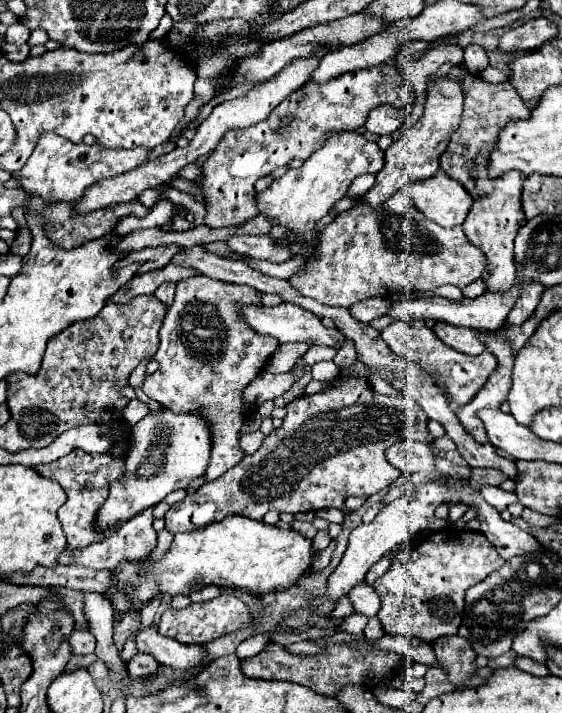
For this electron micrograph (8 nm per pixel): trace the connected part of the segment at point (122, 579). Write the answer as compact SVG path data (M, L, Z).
M231 515L225 517L219 523L211 523L207 527L189 531L189 533L177 533L171 547L165 551L165 555L157 561L143 563L143 561L123 561L111 571L111 591L109 591L109 601L113 609L119 613L135 613L141 611L145 605L151 603L155 595L191 595L207 585L217 585L217 587L237 587L243 589L251 595L263 595L269 591L283 591L289 585L293 585L303 573L309 571L311 563L315 559L311 541L303 539L299 533L291 529L277 529L273 525L267 525L263 521L249 521L243 515Z

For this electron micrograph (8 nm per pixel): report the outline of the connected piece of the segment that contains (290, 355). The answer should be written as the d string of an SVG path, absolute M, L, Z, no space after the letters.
M287 343L287 345L279 345L277 351L271 355L269 363L267 363L267 369L271 373L285 373L285 371L291 371L295 361L299 357L303 357L307 353L309 345L307 343Z

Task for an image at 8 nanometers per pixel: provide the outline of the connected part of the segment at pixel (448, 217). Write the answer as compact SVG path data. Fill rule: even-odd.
M437 171L437 175L425 181L415 181L409 189L415 207L441 227L463 225L473 203L471 195L465 193L465 187L445 171Z

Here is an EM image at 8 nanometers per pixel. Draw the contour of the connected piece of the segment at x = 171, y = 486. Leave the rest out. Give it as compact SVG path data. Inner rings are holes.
M161 411L161 415L147 415L133 427L133 441L129 457L125 459L125 471L119 481L109 487L107 501L97 511L97 531L123 523L137 513L157 505L171 491L187 489L189 481L201 477L209 465L209 423L199 415L175 415Z

